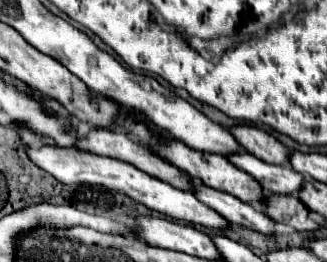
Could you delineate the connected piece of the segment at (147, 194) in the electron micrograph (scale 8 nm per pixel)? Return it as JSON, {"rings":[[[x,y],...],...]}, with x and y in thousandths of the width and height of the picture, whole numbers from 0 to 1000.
{"rings":[[[101,557],[83,573],[89,611],[138,649],[144,664],[156,664],[168,687],[180,687],[187,702],[309,702],[346,725],[370,725],[376,740],[388,740],[394,756],[443,779],[462,802],[480,802],[517,832],[554,840],[554,847],[584,847],[584,855],[609,855],[621,870],[639,878],[694,878],[706,870],[706,847],[688,840],[676,817],[664,817],[657,802],[645,802],[639,786],[627,786],[621,771],[609,771],[590,740],[578,733],[554,733],[529,710],[517,710],[498,687],[480,687],[431,649],[419,649],[413,634],[352,611],[352,603],[327,603],[327,595],[297,595],[297,588],[272,588],[272,580],[248,580],[248,573],[223,573],[223,565],[162,565],[162,557]]]}

